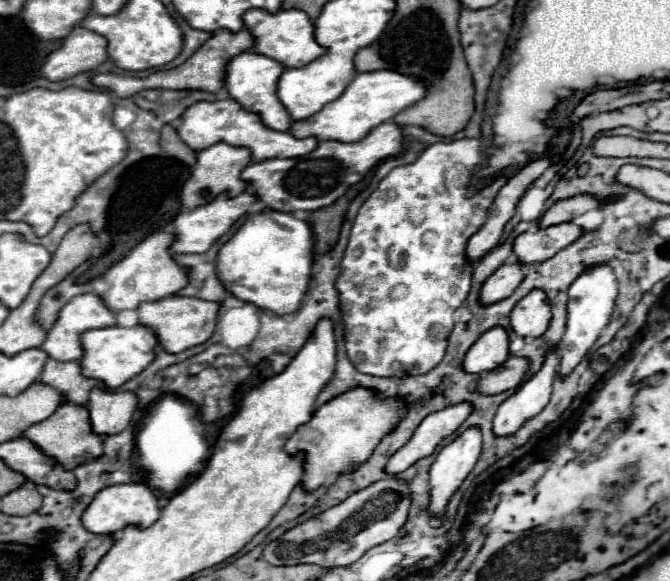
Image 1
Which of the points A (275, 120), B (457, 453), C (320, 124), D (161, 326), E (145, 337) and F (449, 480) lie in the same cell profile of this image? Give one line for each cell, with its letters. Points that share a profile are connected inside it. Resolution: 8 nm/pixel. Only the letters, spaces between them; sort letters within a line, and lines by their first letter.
A
B F
C
D
E

